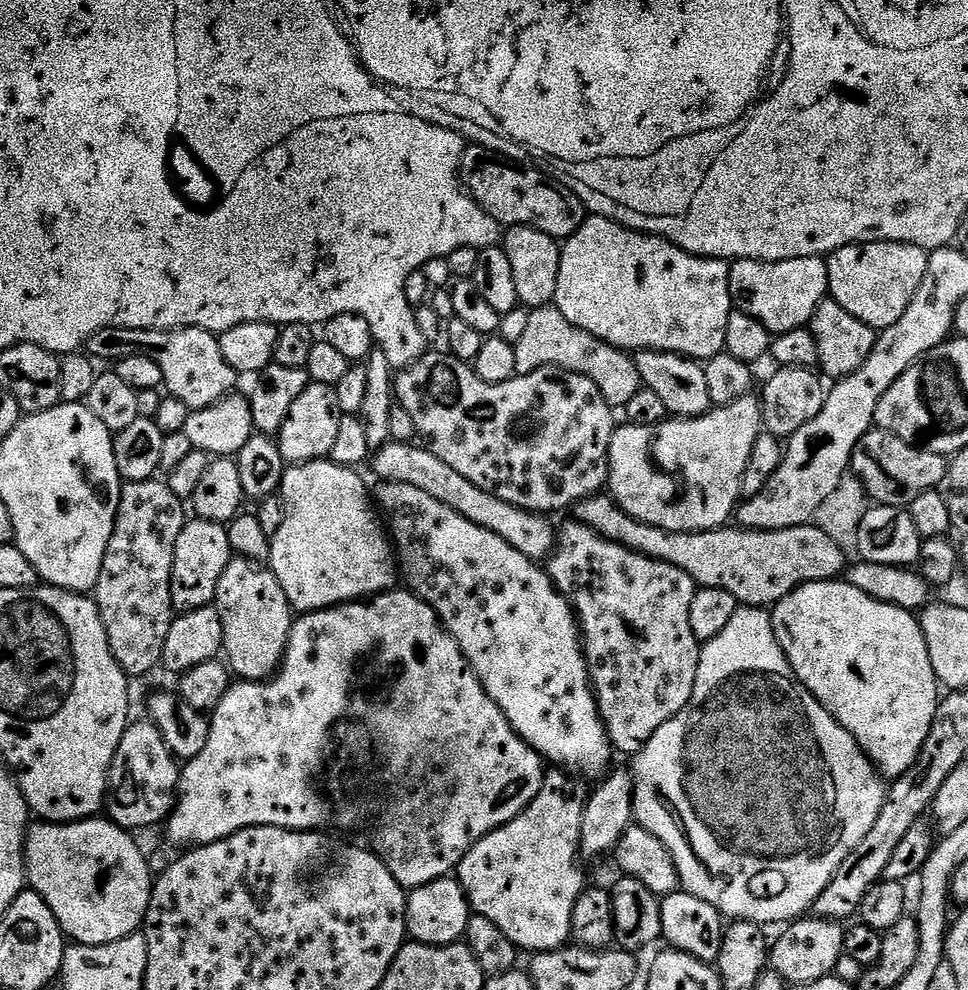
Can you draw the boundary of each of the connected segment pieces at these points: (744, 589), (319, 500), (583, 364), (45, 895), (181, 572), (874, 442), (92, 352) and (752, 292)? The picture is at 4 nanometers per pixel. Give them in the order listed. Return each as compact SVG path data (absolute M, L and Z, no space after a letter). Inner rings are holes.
M608 494L587 496L586 499L576 503L575 512L575 523L590 526L590 530L594 530L599 536L604 536L610 542L628 548L632 552L641 552L644 556L661 560L670 566L678 566L678 570L690 574L692 581L699 587L726 590L734 594L737 601L744 606L775 606L795 588L823 580L835 580L843 577L846 572L845 548L838 542L834 542L830 535L816 528L812 522L786 530L770 530L769 532L739 526L711 528L709 532L671 532L665 528L643 524L638 518L626 514L626 510L619 508Z
M328 458L284 469L278 493L284 501L284 517L280 529L270 537L270 567L297 613L317 612L323 608L335 608L337 604L360 602L397 587L398 564L394 559L394 545L374 507L370 488L364 485L358 473L338 466Z
M555 306L531 309L530 322L526 325L522 338L515 346L518 358L516 370L519 375L525 376L539 368L565 368L574 374L582 374L586 378L590 378L590 382L594 382L598 386L598 390L602 390L602 398L606 398L606 402L613 410L623 410L626 402L630 402L630 398L634 398L634 394L638 394L638 390L642 387L638 366L629 353L625 352L623 348L615 348L594 338L594 334L586 334L586 330L578 330L578 326L566 322L566 314L559 312Z
M107 818L76 820L72 824L36 822L29 827L24 840L27 887L54 910L54 918L58 918L65 937L77 944L118 942L143 929L154 883L154 872L148 869L148 864L149 857L138 850L133 833L127 828L119 828Z
M199 518L189 519L184 525L182 534L178 534L178 543L174 546L170 582L173 609L177 613L182 613L209 607L216 599L222 570L226 570L226 566L233 559L234 553L225 525Z
M873 430L858 442L852 455L851 475L860 480L869 501L895 508L907 508L918 494L937 491L947 481L949 457L917 448L892 432Z
M117 326L98 330L86 345L87 355L97 361L117 362L131 355L145 355L158 362L167 395L178 402L186 402L190 410L208 408L233 391L238 373L222 358L222 346L217 333L201 328L167 328L166 330L134 330Z
M822 256L790 258L782 262L734 260L728 270L728 285L735 311L758 318L773 334L798 330L811 325L821 302L829 295L828 262Z

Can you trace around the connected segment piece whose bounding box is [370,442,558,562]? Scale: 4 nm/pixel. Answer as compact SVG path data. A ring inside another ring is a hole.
M419 443L383 444L381 448L375 449L370 460L371 464L377 481L385 484L414 486L417 490L423 490L424 493L430 494L430 498L438 498L438 502L450 506L450 510L462 514L462 518L498 534L502 542L510 542L510 546L514 546L518 554L526 554L526 558L537 562L547 561L558 543L557 525L552 525L547 515L522 510L518 506L510 506L510 502L502 502L502 498L494 498L494 494L486 494L486 490L478 490L474 482L462 478L458 470L446 466L446 462L438 458L438 454L434 454Z

